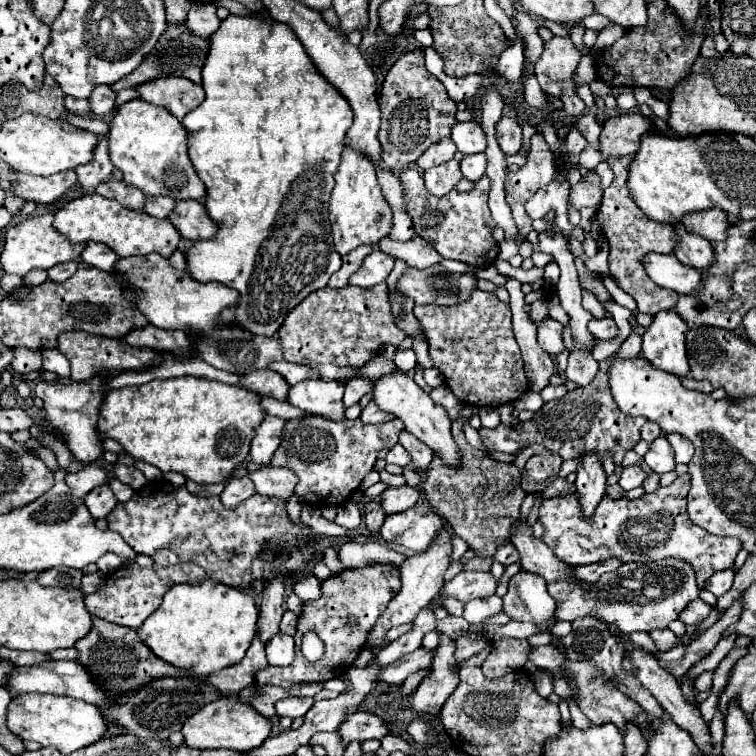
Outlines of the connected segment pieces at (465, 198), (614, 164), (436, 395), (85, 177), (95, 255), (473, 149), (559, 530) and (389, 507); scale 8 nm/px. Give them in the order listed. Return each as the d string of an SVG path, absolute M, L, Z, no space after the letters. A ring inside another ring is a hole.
M415 169L401 171L399 179L403 185L403 195L407 199L407 213L413 221L415 233L427 239L443 259L455 259L471 267L483 267L483 263L495 261L497 243L491 235L491 229L487 229L487 219L491 219L491 213L487 207L487 195L489 195L491 183L487 177L477 181L475 189L469 193L451 191L445 197L429 195L423 185L423 177Z
M631 155L621 157L621 159L609 159L607 163L613 169L615 179L613 179L613 183L607 187L607 191L603 195L603 203L597 209L595 221L597 221L603 237L611 245L609 269L611 269L613 277L617 279L617 285L637 301L637 309L641 313L655 315L655 313L659 313L663 309L671 309L671 307L675 307L679 295L675 291L671 291L671 289L663 289L659 285L653 285L653 281L647 277L647 273L643 269L643 257L647 253L651 253L651 251L655 251L655 253L673 253L673 247L677 243L677 235L675 235L671 225L661 225L659 221L651 221L649 217L645 217L645 213L631 199L631 195L627 191L627 185L625 185Z
M441 385L441 387L433 389L431 391L431 399L435 403L439 403L441 407L445 407L445 411L449 413L451 419L457 419L457 415L459 415L459 401L457 401L457 397L451 393L451 389L447 385Z
M101 137L99 145L95 149L93 161L83 167L77 167L73 171L77 173L77 181L79 181L79 187L83 189L83 195L95 193L95 187L99 183L103 183L107 179L107 175L113 171L113 163L109 159L109 149L107 149L107 137Z
M87 243L87 247L81 253L81 259L87 261L89 265L95 265L97 269L109 271L117 263L117 255L103 243Z
M465 121L465 123L457 123L453 127L453 133L451 133L451 139L453 143L457 145L457 149L465 155L471 155L471 153L481 153L485 151L485 133L481 129L481 125L477 121Z
M685 473L679 475L669 487L659 487L653 493L645 493L643 497L633 501L625 497L611 499L609 495L605 495L593 517L583 517L583 511L579 509L579 497L575 497L575 493L545 499L539 509L539 521L545 527L543 543L551 547L561 561L567 561L567 565L591 565L601 563L609 557L617 557L621 563L679 557L681 561L691 563L691 567L695 569L701 591L705 587L705 581L715 571L733 567L733 561L741 549L741 541L737 537L715 537L687 517L689 487L691 479ZM665 527L669 529L667 541Z
M403 485L403 487L389 487L385 489L385 513L399 513L405 509L411 509L419 501L419 489Z

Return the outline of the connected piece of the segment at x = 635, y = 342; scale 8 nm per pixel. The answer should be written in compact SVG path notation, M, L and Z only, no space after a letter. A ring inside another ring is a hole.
M633 331L629 337L627 337L627 341L621 345L621 349L617 351L617 355L625 355L625 357L635 357L635 355L639 355L641 353L641 337Z

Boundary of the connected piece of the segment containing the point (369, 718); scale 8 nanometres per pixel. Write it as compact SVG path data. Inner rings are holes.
M367 711L353 713L339 727L339 737L343 739L345 745L349 741L353 741L353 739L359 739L359 741L365 741L365 739L383 739L389 733L391 733L389 725L379 715L367 713Z

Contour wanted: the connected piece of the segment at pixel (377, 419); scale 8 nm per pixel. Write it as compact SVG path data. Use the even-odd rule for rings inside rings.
M371 401L361 413L363 423L383 423L383 421L391 421L391 419L393 419L393 415L387 411L381 411L375 401Z

